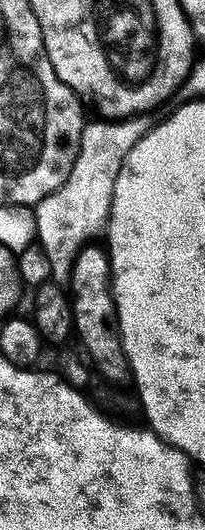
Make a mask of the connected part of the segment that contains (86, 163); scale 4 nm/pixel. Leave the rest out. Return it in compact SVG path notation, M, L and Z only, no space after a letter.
M140 113L136 117L121 119L97 119L83 124L80 135L80 151L68 179L52 195L48 195L34 209L36 219L37 244L42 244L46 257L50 260L51 278L61 285L67 284L74 260L88 244L101 238L105 232L106 222L110 220L112 191L116 187L116 175L132 151L132 147L149 129L154 128L150 113Z

